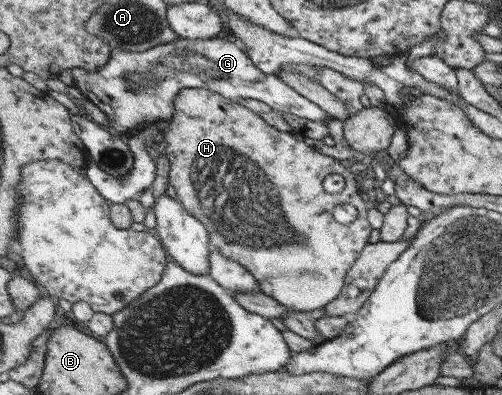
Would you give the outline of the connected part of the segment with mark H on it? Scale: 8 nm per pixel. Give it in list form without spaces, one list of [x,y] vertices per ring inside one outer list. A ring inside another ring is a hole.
[[[189,88],[189,89],[182,89],[180,91],[179,97],[176,99],[175,102],[175,113],[173,114],[173,117],[170,120],[169,127],[166,131],[162,132],[164,140],[165,140],[165,154],[170,162],[170,171],[169,171],[169,180],[168,182],[172,184],[175,188],[176,192],[176,198],[180,199],[184,206],[193,214],[196,218],[199,218],[209,230],[212,246],[216,246],[216,248],[221,250],[221,253],[223,255],[226,255],[228,258],[231,258],[232,260],[238,261],[242,266],[247,267],[249,271],[256,277],[256,280],[259,282],[259,285],[261,286],[261,292],[267,295],[272,296],[272,298],[275,298],[278,302],[281,302],[284,306],[287,306],[288,308],[291,308],[291,310],[294,311],[300,311],[309,313],[311,310],[318,310],[324,309],[326,305],[330,305],[332,301],[335,300],[335,298],[338,298],[341,295],[341,292],[343,291],[344,286],[347,285],[347,274],[348,271],[355,265],[355,262],[359,260],[361,257],[361,254],[363,254],[363,250],[367,248],[368,244],[372,244],[372,222],[368,222],[368,210],[372,210],[372,206],[368,202],[368,197],[365,196],[365,190],[360,189],[360,186],[365,186],[367,184],[361,184],[359,181],[359,173],[360,168],[355,167],[354,165],[346,164],[343,166],[340,161],[331,158],[330,156],[326,156],[324,154],[321,154],[320,152],[316,152],[314,148],[307,146],[306,142],[303,142],[302,139],[298,138],[296,136],[295,132],[282,132],[282,130],[278,130],[278,128],[275,128],[274,126],[270,126],[260,114],[253,112],[250,110],[250,108],[246,108],[246,106],[242,106],[242,104],[238,104],[238,102],[230,100],[229,98],[226,98],[223,94],[220,94],[219,92],[208,90],[207,88]],[[330,174],[342,174],[344,178],[346,178],[346,188],[344,188],[344,192],[340,192],[340,194],[328,194],[326,190],[324,190],[324,180],[330,176]],[[352,203],[356,208],[359,210],[358,220],[355,220],[352,222],[352,224],[340,224],[340,222],[336,222],[336,219],[334,218],[333,212],[335,211],[336,206],[340,206],[341,204],[350,204]]]

